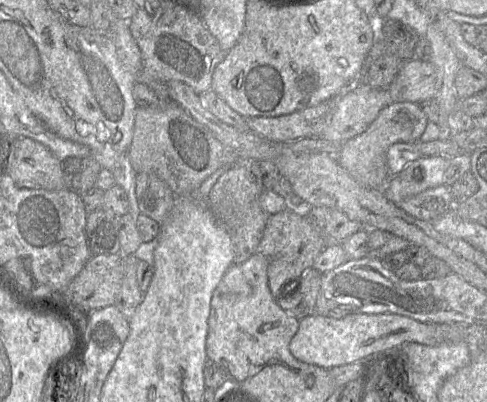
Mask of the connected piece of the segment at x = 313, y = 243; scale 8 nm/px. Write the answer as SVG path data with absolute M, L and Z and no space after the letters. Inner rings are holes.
M288 208L268 217L256 253L263 254L269 260L268 285L275 299L281 296L286 284L298 279L305 270L313 266L324 248L323 238L307 217Z

